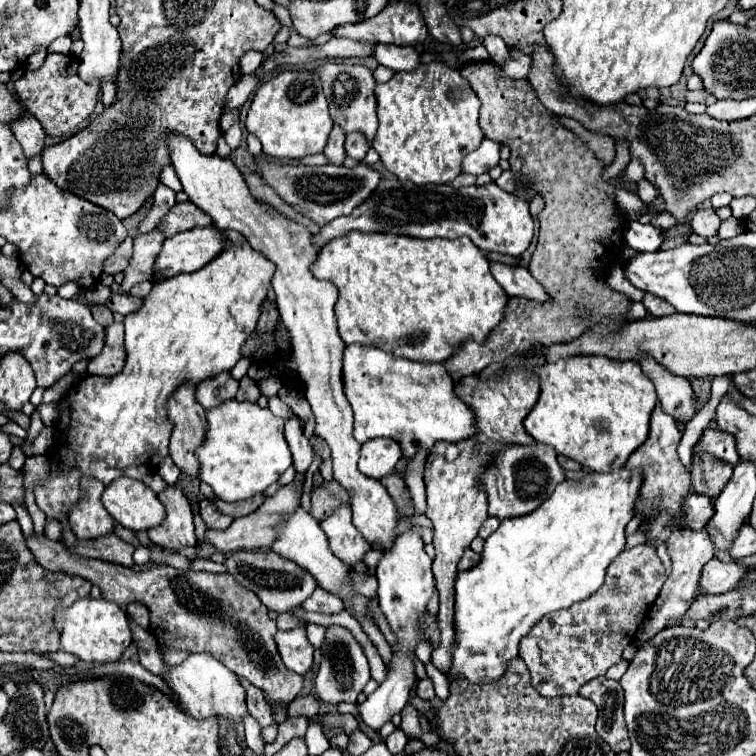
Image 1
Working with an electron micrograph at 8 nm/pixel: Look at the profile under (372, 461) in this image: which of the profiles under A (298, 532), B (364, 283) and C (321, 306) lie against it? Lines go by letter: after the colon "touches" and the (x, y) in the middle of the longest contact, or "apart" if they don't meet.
A: apart
B: apart
C: touches (361, 471)

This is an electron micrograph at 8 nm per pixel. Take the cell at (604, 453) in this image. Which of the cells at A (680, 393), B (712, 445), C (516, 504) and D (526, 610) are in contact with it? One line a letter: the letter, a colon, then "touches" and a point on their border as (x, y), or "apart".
A: touches (649, 379)
B: apart
C: touches (548, 445)
D: touches (607, 471)

